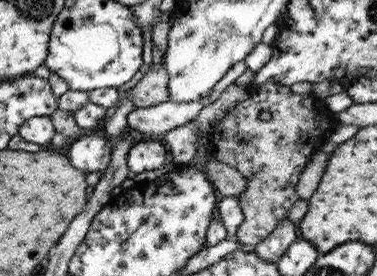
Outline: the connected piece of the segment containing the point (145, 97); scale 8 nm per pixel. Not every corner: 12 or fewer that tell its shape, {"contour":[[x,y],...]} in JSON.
{"contour":[[151,64],[132,88],[133,104],[147,108],[170,100],[168,72]]}

